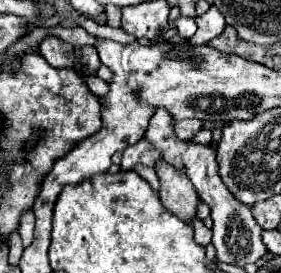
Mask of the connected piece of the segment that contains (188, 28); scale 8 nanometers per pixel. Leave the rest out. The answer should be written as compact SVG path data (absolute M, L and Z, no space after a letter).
M181 16L181 18L177 18L175 28L179 30L179 36L181 36L183 40L189 40L189 38L197 32L197 22L195 22L195 18L185 18L185 16Z

